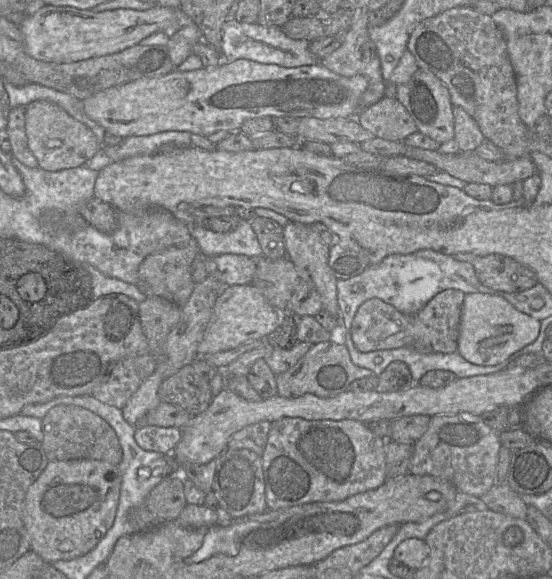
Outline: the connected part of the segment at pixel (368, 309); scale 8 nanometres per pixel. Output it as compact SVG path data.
M443 290L415 314L402 313L379 298L370 298L355 314L351 338L357 350L363 353L400 347L413 347L423 353L456 352L464 297L460 290Z

